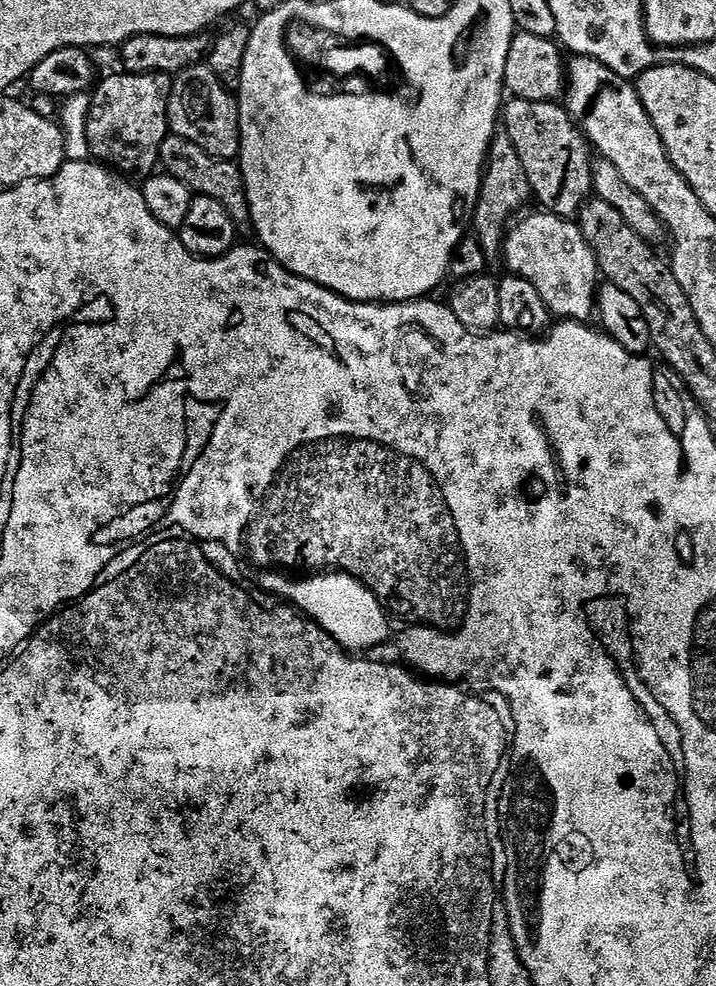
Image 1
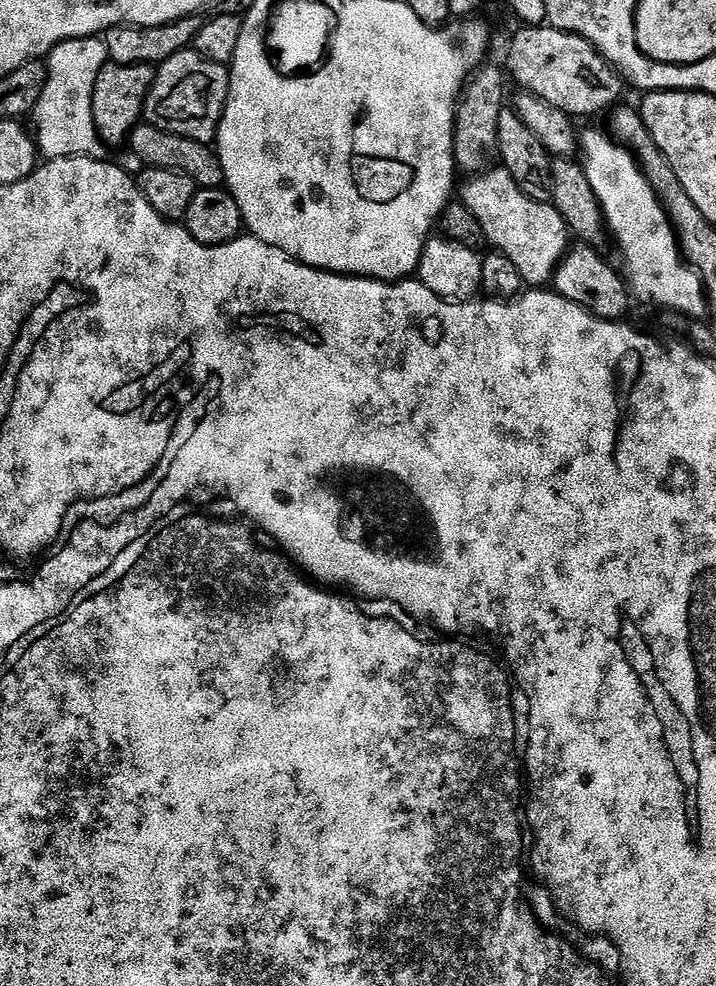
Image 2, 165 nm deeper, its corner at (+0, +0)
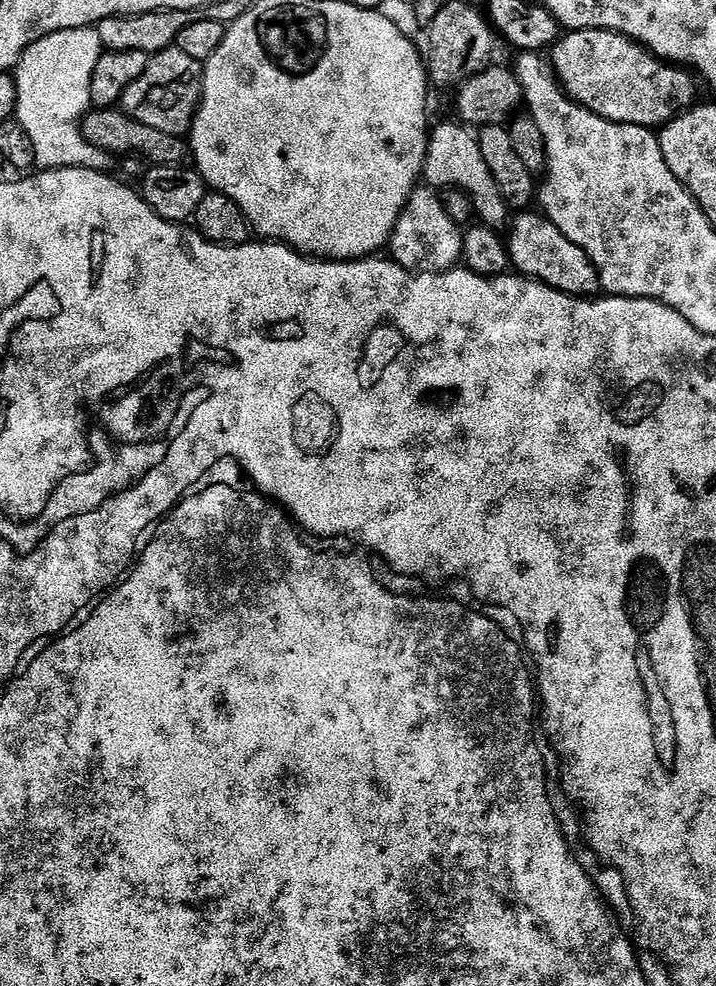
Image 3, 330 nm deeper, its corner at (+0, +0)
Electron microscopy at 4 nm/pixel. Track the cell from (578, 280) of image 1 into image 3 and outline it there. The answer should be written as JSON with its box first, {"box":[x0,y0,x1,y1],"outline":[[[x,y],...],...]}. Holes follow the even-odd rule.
{"box":[422,123,510,229],"outline":[[[455,123],[440,124],[437,128],[435,125],[429,131],[422,173],[423,183],[433,190],[449,188],[468,193],[476,207],[476,216],[484,219],[481,221],[489,228],[503,229],[509,223],[510,209],[498,190],[494,174],[490,174],[490,166],[486,166],[486,158],[482,158],[480,141],[463,123]]]}

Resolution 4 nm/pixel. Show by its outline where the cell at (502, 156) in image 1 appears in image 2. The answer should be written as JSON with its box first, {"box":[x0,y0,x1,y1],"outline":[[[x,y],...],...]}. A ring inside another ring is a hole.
{"box":[454,66,506,177],"outline":[[[484,66],[469,79],[462,89],[460,103],[456,105],[454,126],[454,158],[456,167],[465,177],[483,174],[498,160],[498,118],[506,111],[504,104],[503,71]]]}

